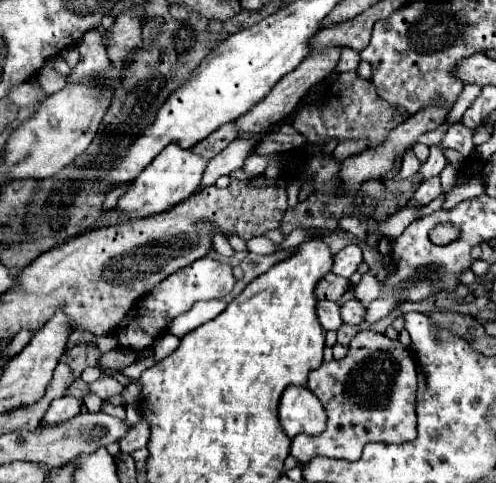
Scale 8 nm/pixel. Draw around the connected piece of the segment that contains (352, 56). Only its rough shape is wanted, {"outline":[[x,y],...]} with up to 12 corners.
{"outline":[[346,47],[336,73],[356,71],[360,53]]}

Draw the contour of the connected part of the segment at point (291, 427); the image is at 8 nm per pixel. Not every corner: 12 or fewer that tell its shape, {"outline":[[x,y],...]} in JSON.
{"outline":[[286,387],[280,423],[288,437],[326,429],[326,409],[306,387]]}

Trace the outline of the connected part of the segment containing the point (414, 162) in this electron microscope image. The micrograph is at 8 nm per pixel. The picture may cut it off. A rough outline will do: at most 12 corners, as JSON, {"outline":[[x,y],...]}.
{"outline":[[412,149],[406,151],[396,181],[410,179],[420,161]]}

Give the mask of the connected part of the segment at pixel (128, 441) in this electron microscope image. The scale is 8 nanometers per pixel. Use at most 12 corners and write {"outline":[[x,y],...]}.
{"outline":[[138,421],[120,439],[120,451],[132,453],[146,447],[148,427]]}

